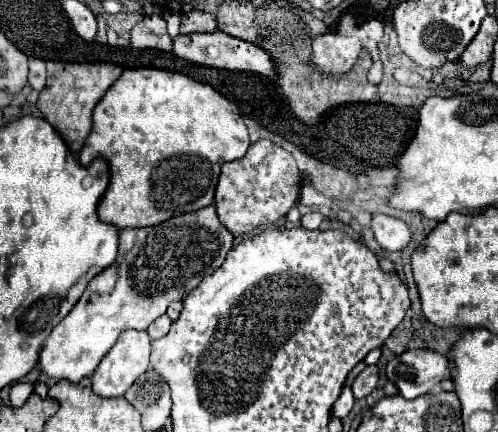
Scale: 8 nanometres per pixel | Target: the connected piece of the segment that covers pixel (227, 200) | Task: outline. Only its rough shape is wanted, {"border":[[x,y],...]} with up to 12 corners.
{"border":[[259,139],[223,163],[215,207],[241,237],[299,201],[293,155]]}

